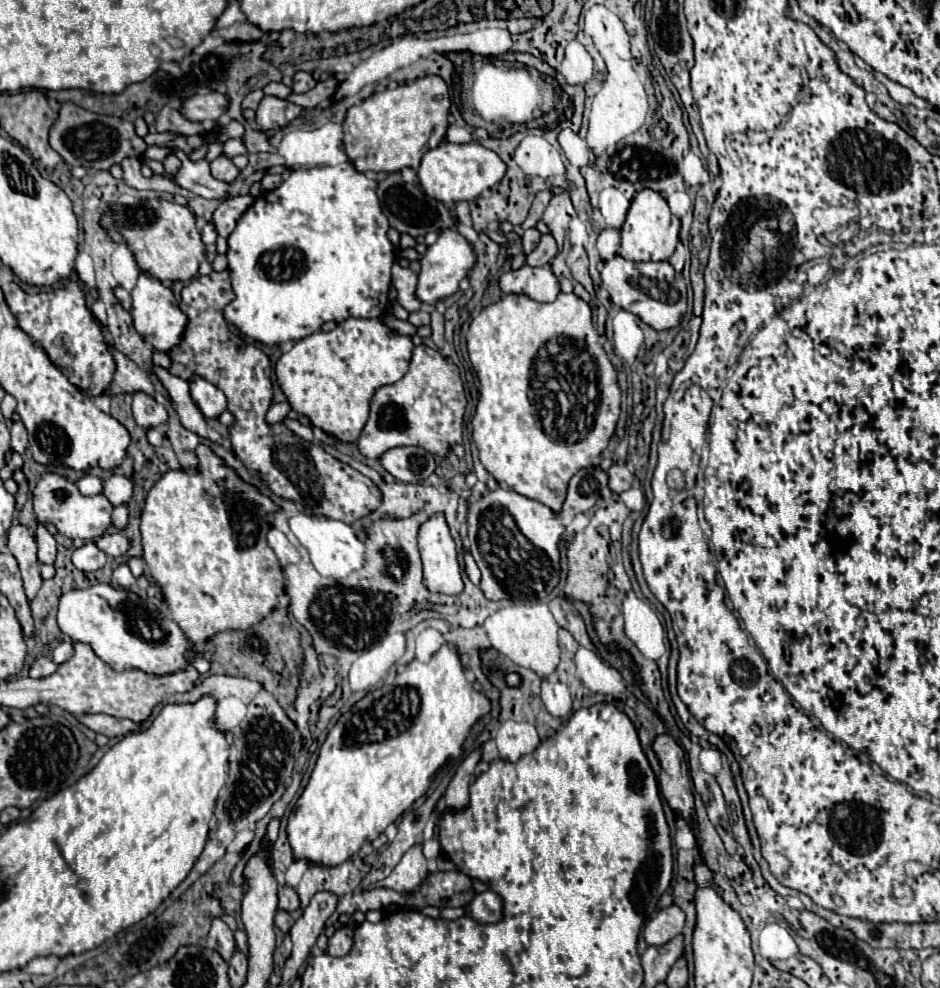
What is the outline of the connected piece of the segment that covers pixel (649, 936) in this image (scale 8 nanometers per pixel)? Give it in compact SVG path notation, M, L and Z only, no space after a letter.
M675 904L659 910L655 918L651 918L645 928L643 928L643 936L647 944L653 946L663 946L669 940L673 940L685 926L685 914L681 912L681 908L677 908Z

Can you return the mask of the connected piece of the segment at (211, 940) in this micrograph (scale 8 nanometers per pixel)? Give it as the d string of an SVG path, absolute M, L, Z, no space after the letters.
M213 918L211 922L211 930L207 934L207 948L217 950L225 960L229 960L235 950L233 930L221 918Z

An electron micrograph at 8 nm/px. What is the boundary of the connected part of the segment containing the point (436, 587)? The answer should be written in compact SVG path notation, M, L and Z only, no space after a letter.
M433 514L429 520L425 520L419 526L417 534L417 546L423 562L423 584L429 592L439 592L439 594L461 594L463 592L463 580L461 580L461 566L457 562L457 546L455 540L449 532L445 514Z

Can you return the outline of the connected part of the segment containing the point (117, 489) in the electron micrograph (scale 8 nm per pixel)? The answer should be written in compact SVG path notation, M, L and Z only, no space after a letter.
M111 476L109 480L105 480L103 494L113 506L121 506L121 504L127 504L131 500L133 484L125 476Z

